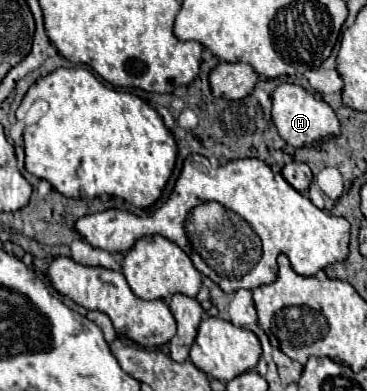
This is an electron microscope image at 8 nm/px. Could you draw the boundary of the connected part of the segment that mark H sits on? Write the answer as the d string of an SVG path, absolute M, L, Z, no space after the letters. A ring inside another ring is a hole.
M279 84L275 88L275 92L271 94L273 100L273 122L281 134L281 138L285 142L289 142L291 146L299 148L299 146L311 146L313 142L327 138L327 136L339 136L341 134L341 126L339 120L333 112L333 108L325 102L315 98L311 92L307 92L303 86L297 84Z

